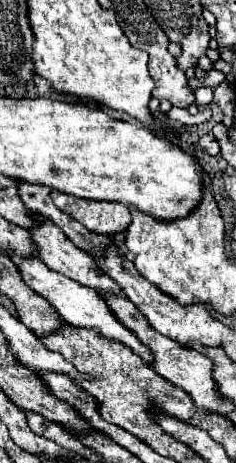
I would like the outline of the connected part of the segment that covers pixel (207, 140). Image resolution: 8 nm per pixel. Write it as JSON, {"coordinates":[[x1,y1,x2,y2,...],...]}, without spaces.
{"coordinates":[[208,133,208,135,204,135,202,139,200,139,200,149,202,149,202,153,208,153,208,155,218,155,220,153,220,147,218,147,218,141,214,139,214,135,212,133]]}

